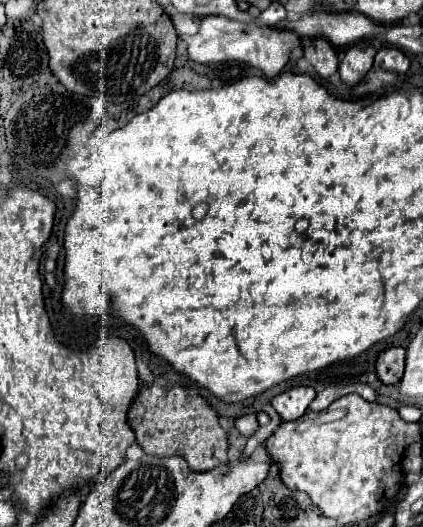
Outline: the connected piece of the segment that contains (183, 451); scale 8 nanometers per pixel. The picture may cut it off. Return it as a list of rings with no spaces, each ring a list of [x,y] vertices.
[[[158,377],[152,385],[144,385],[128,411],[128,423],[136,433],[138,445],[156,457],[180,455],[188,461],[192,471],[208,471],[218,465],[226,465],[226,433],[218,423],[216,413],[206,399],[190,395],[188,385],[168,383]]]

